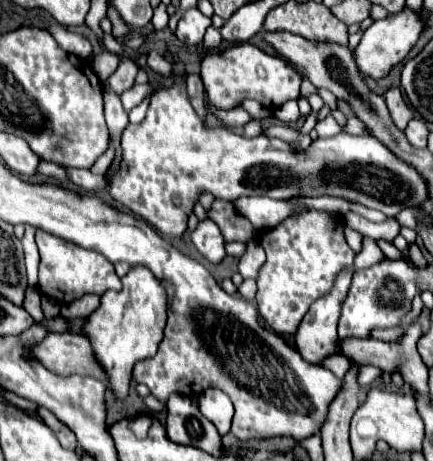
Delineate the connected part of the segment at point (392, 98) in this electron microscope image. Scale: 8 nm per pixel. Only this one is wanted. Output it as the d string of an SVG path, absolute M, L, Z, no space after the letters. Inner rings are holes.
M389 87L383 97L385 97L385 101L387 101L387 107L389 107L389 111L391 111L391 117L393 117L395 125L397 125L399 129L405 129L407 123L413 119L413 111L411 111L411 107L405 103L405 99L403 99L399 87Z

